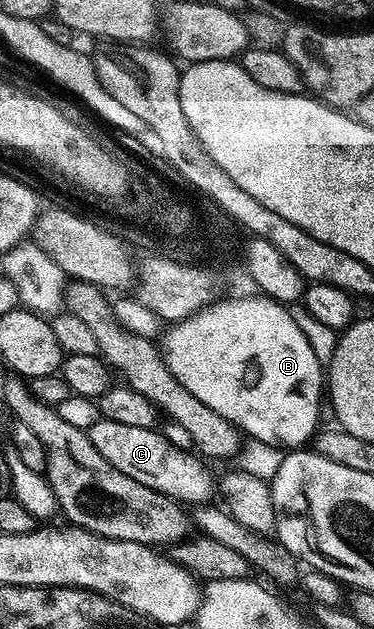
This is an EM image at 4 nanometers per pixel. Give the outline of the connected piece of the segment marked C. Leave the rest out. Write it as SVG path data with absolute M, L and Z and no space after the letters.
M102 417L91 426L88 436L94 449L110 465L182 505L192 503L194 507L203 506L209 504L215 496L216 479L202 463L204 461L197 454L174 446L163 432L155 428L135 428L134 425L123 425Z

